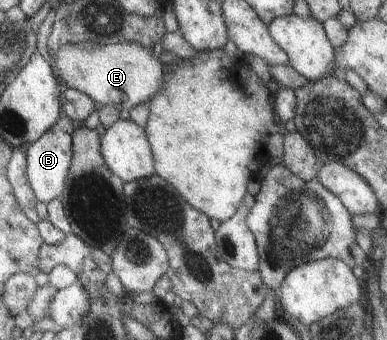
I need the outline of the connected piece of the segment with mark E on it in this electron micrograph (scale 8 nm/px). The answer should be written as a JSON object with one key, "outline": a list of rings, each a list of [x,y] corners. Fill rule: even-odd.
{"outline":[[[66,43],[60,45],[54,53],[53,67],[65,87],[85,93],[98,107],[116,105],[118,109],[131,110],[140,103],[148,103],[154,95],[158,95],[164,87],[164,64],[152,53],[150,47],[138,43]]]}

